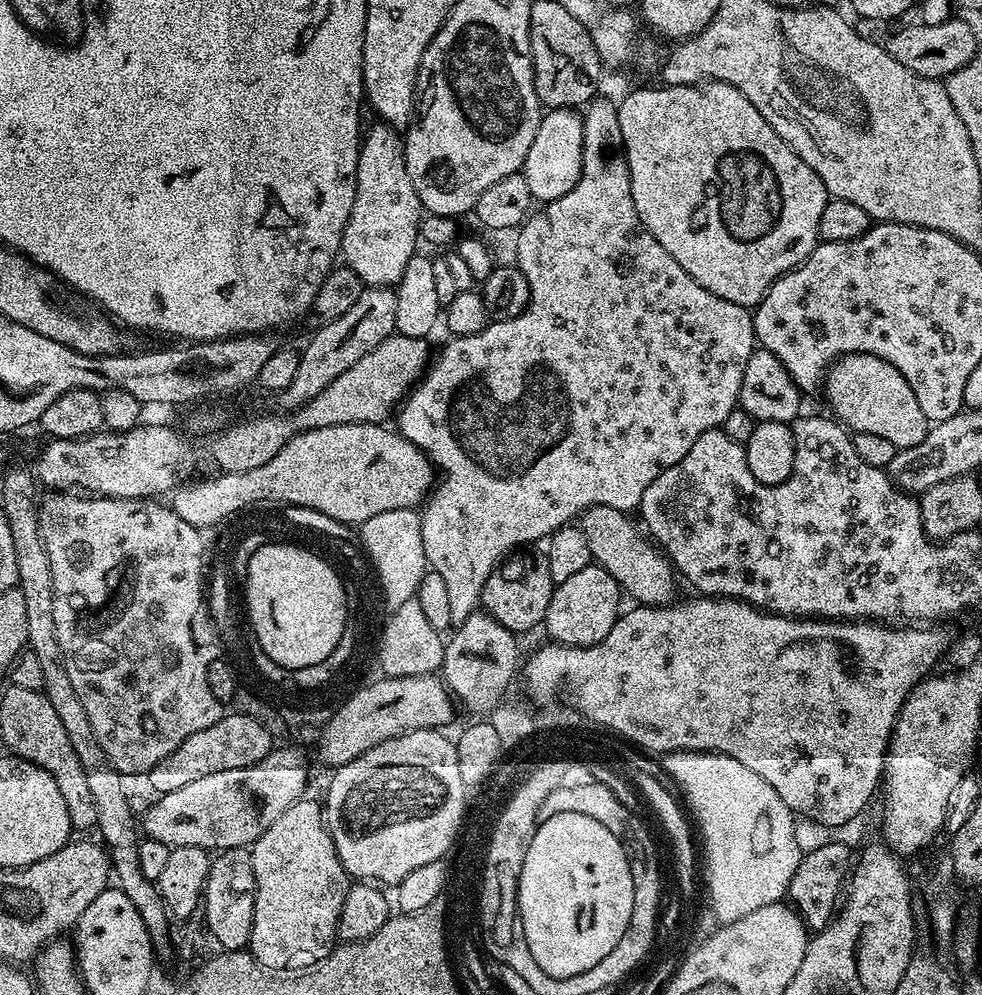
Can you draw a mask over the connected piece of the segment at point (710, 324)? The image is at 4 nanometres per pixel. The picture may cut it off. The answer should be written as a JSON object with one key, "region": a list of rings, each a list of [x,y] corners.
{"region":[[[600,94],[589,100],[582,112],[584,118],[582,174],[578,178],[574,190],[570,190],[570,194],[562,194],[562,198],[547,201],[543,206],[537,207],[518,229],[520,237],[516,240],[516,260],[514,260],[514,264],[515,267],[520,269],[520,273],[526,278],[530,288],[530,302],[526,306],[526,310],[522,314],[518,314],[518,318],[492,320],[478,334],[457,336],[449,339],[449,344],[437,356],[435,353],[434,359],[429,363],[424,375],[420,377],[416,387],[404,397],[398,409],[398,417],[400,416],[398,431],[400,435],[405,436],[414,446],[421,448],[438,469],[439,475],[440,472],[444,475],[441,480],[439,477],[438,487],[429,495],[423,505],[420,512],[420,521],[422,522],[422,550],[428,559],[428,568],[433,572],[442,574],[442,579],[446,582],[448,618],[453,625],[461,624],[463,620],[470,618],[472,612],[477,611],[480,604],[480,595],[486,586],[486,578],[490,578],[490,574],[499,566],[500,561],[505,559],[517,546],[532,546],[535,545],[532,544],[535,540],[541,539],[540,541],[543,541],[552,533],[557,532],[563,524],[573,523],[585,509],[590,507],[608,506],[623,510],[639,509],[642,494],[646,494],[646,486],[650,486],[650,482],[654,482],[654,478],[658,478],[658,474],[662,474],[670,466],[682,462],[682,458],[686,458],[686,450],[690,450],[690,446],[694,446],[694,442],[698,442],[701,434],[708,432],[712,428],[720,428],[726,414],[730,414],[730,410],[734,410],[739,405],[742,374],[746,374],[746,362],[750,362],[752,353],[757,347],[756,331],[752,325],[753,313],[734,302],[726,302],[726,298],[718,298],[718,294],[710,294],[710,290],[706,290],[698,282],[694,282],[694,278],[690,278],[690,274],[686,274],[686,270],[682,270],[682,266],[678,266],[678,262],[674,262],[674,258],[670,258],[670,254],[662,246],[662,242],[658,242],[658,238],[654,238],[654,234],[650,234],[650,230],[646,230],[642,218],[638,218],[638,210],[634,210],[634,198],[630,190],[630,170],[628,169],[626,149],[622,142],[622,129],[618,127],[617,101],[615,99],[611,100],[610,97],[604,95]]]}

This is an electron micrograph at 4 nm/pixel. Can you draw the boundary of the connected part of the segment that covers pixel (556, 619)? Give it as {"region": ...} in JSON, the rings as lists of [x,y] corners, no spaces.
{"region":[[[597,563],[588,564],[586,570],[578,570],[578,574],[553,587],[542,625],[543,631],[548,631],[547,639],[570,648],[589,648],[602,642],[622,615],[620,596],[622,589],[618,581]]]}

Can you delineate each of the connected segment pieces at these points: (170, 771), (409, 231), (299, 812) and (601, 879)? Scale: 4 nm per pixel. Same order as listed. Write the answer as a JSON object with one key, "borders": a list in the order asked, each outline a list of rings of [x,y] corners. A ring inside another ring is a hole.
{"borders":[[[[225,714],[221,720],[214,722],[214,726],[206,726],[206,730],[198,730],[198,734],[190,734],[158,766],[154,766],[146,773],[146,781],[153,788],[153,793],[169,792],[170,790],[182,790],[189,782],[195,782],[198,778],[208,774],[215,774],[219,771],[234,770],[236,767],[254,766],[256,762],[261,762],[274,749],[273,738],[254,720],[254,718],[239,716],[237,714]]],[[[376,122],[369,132],[367,129],[363,133],[360,142],[358,166],[356,167],[356,197],[340,243],[343,263],[358,276],[364,286],[399,284],[402,270],[406,270],[406,262],[410,262],[410,258],[417,255],[416,240],[421,239],[421,219],[422,209],[418,190],[414,190],[414,182],[410,182],[410,173],[406,171],[401,133],[389,124]]],[[[301,798],[292,804],[288,810],[261,837],[251,844],[252,865],[254,866],[254,882],[256,883],[256,897],[254,898],[254,922],[252,923],[252,933],[248,939],[248,948],[252,957],[261,966],[269,970],[307,970],[316,961],[326,958],[337,943],[336,923],[342,914],[342,902],[346,902],[346,894],[350,887],[350,877],[340,864],[338,854],[334,850],[334,842],[330,838],[327,828],[324,827],[324,814],[319,803],[316,804],[309,798]]],[[[554,814],[549,820],[544,820],[544,828],[539,826],[536,844],[531,844],[526,850],[516,901],[520,907],[526,946],[530,946],[534,962],[538,962],[546,974],[554,978],[570,978],[582,974],[582,970],[590,970],[590,966],[602,962],[602,958],[618,946],[618,938],[622,938],[626,926],[630,926],[630,913],[634,911],[634,881],[624,843],[610,834],[606,826],[594,822],[594,818],[586,814]]]]}

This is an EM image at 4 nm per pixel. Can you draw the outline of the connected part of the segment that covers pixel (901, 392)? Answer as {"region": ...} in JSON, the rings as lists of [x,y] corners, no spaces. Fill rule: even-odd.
{"region":[[[855,352],[841,356],[828,369],[822,384],[823,392],[832,407],[831,415],[852,432],[890,438],[898,450],[918,446],[918,442],[926,438],[930,422],[926,414],[922,414],[922,406],[918,406],[918,398],[914,398],[910,382],[898,374],[894,365],[874,354]]]}

